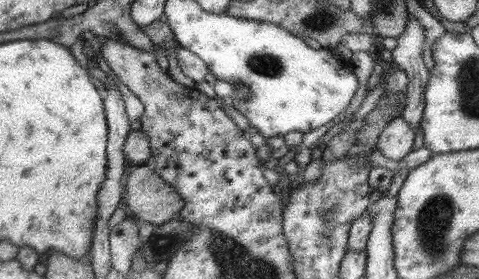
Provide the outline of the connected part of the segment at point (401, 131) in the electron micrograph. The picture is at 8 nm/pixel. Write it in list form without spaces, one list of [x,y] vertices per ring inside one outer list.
[[[395,117],[377,136],[377,151],[391,161],[401,161],[411,151],[413,138],[413,129],[405,123],[405,119]]]

